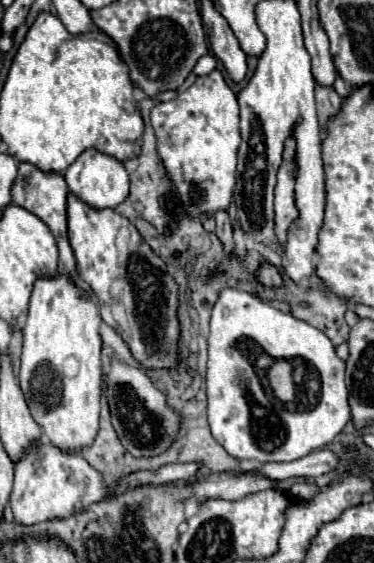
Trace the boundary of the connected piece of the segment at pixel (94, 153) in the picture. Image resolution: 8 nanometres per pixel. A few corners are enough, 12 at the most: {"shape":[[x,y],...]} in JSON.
{"shape":[[84,149],[64,173],[92,207],[116,207],[130,189],[122,161]]}

